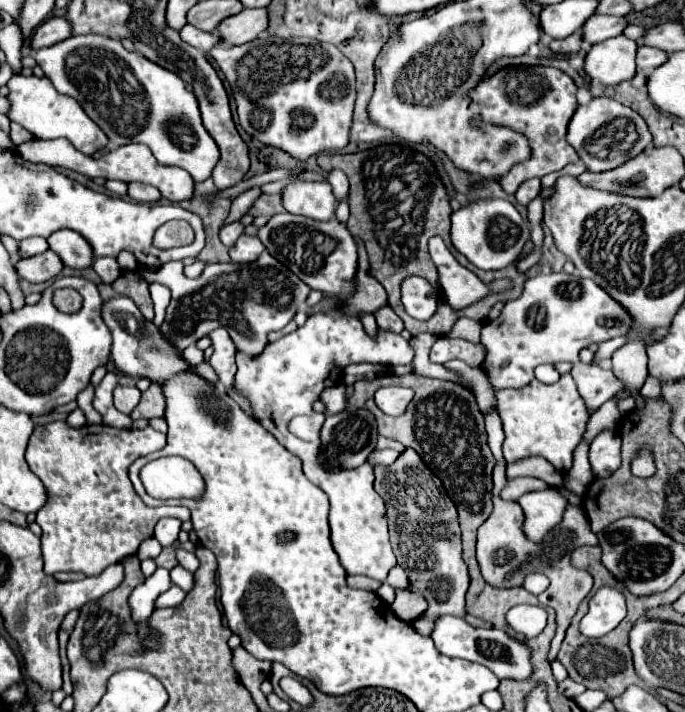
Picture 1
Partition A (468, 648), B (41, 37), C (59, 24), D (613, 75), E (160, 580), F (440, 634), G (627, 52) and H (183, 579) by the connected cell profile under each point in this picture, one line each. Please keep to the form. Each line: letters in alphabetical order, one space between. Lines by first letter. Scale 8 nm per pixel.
A F
B C
D G
E
H

